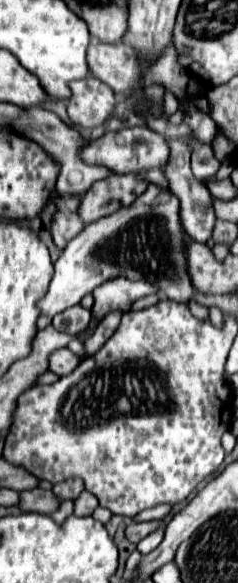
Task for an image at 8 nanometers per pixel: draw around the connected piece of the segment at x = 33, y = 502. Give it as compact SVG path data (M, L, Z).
M27 489L19 493L19 509L21 511L35 511L35 513L45 513L51 515L59 507L59 499L45 489Z

